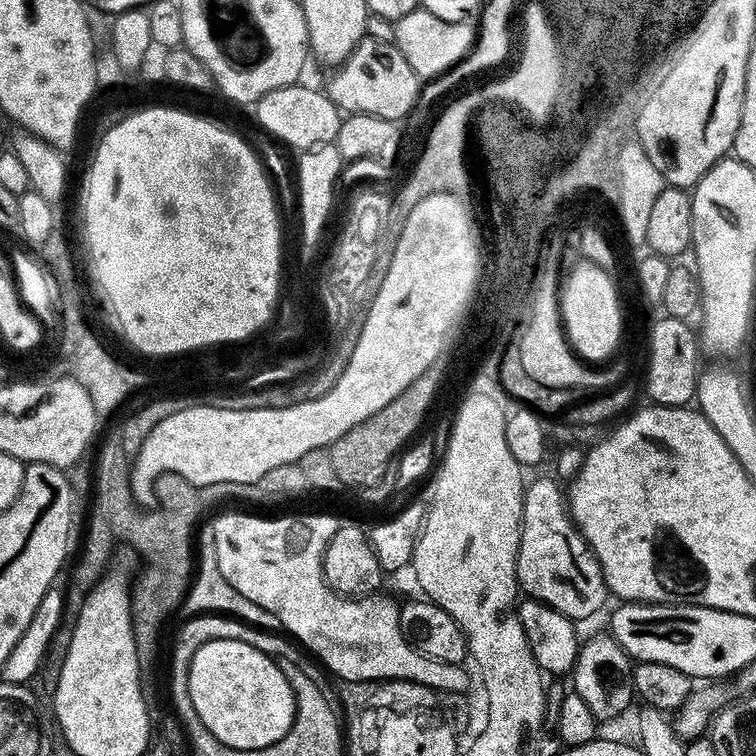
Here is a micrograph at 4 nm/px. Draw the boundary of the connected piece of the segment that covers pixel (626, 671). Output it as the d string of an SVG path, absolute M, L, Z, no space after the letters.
M601 634L583 641L576 653L576 666L570 673L571 687L590 706L597 721L616 720L634 701L632 670L634 664L611 634Z

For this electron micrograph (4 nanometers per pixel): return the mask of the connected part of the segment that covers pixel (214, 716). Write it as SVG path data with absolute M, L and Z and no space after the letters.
M211 640L196 651L194 658L190 662L188 667L188 693L190 694L192 708L196 711L196 719L202 721L204 728L210 730L210 734L214 734L214 738L218 738L226 746L237 748L238 750L254 750L262 746L270 746L287 734L295 720L295 696L292 693L291 686L286 680L285 674L279 668L277 661L268 656L271 655L265 649L255 648L254 645L246 643L245 640Z

